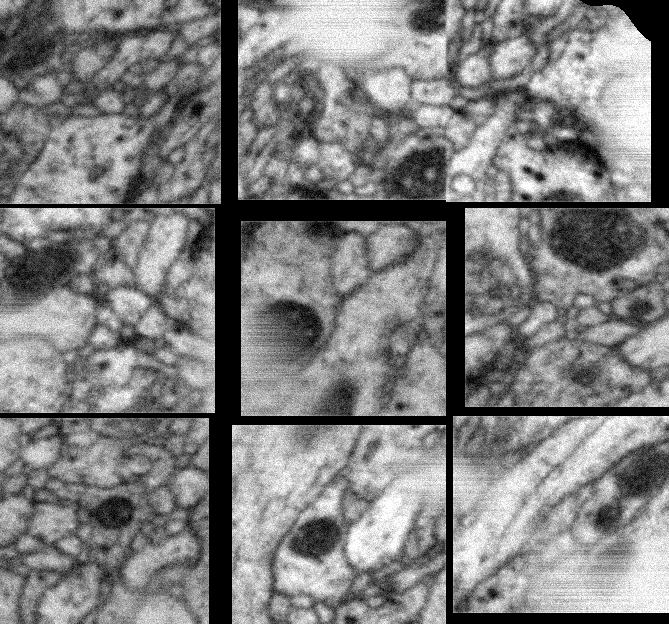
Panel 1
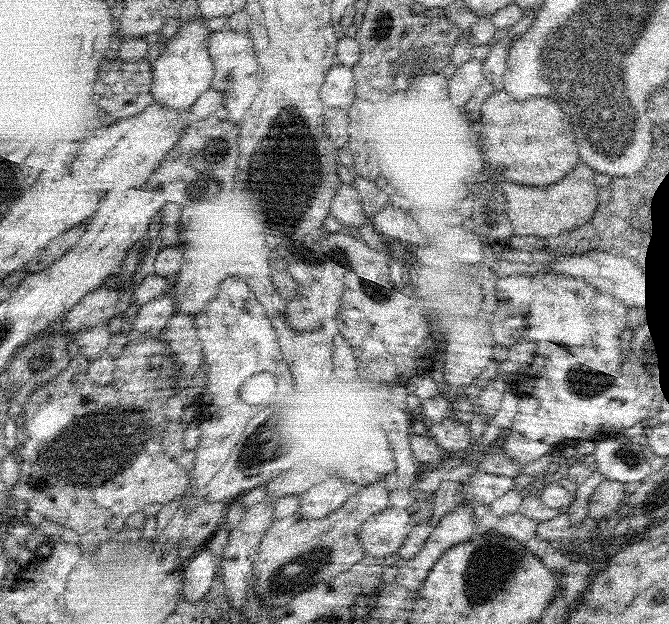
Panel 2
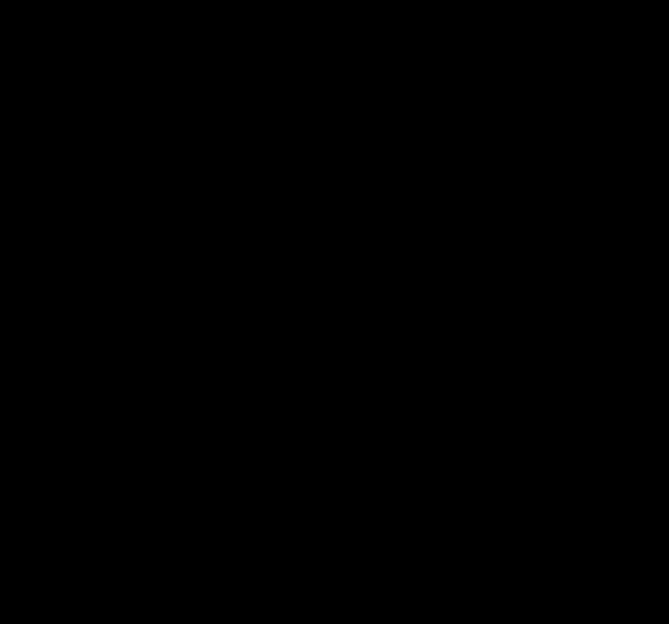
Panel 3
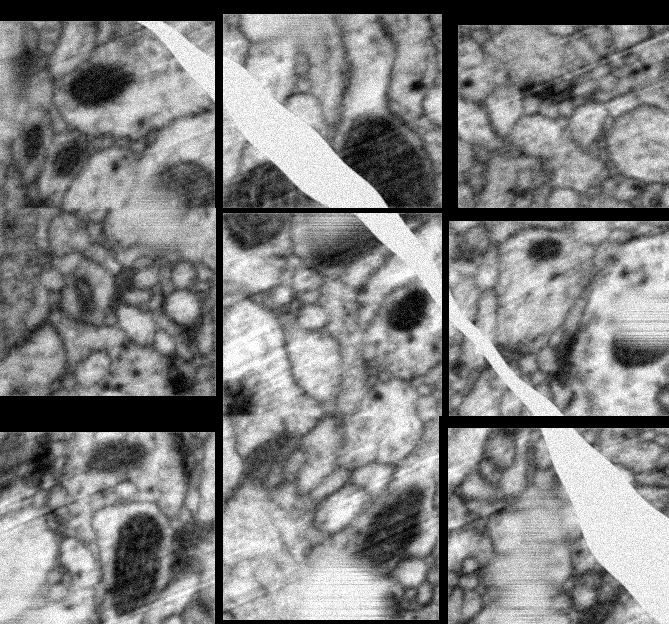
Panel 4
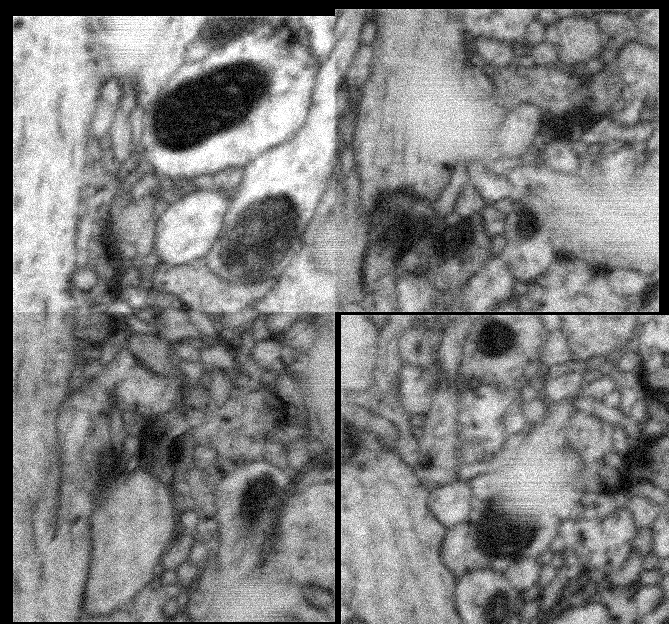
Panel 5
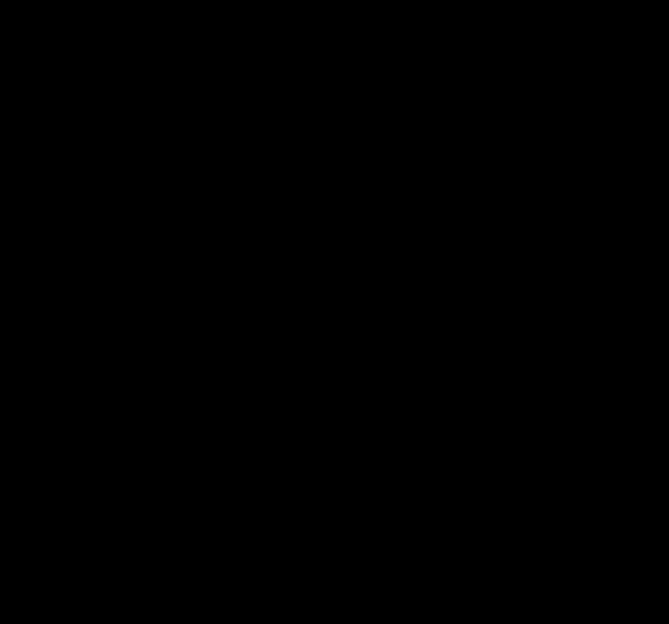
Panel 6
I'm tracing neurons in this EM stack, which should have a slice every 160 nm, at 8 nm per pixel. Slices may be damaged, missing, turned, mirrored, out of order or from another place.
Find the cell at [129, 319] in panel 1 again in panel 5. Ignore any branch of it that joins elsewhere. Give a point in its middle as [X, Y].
[626, 282]

